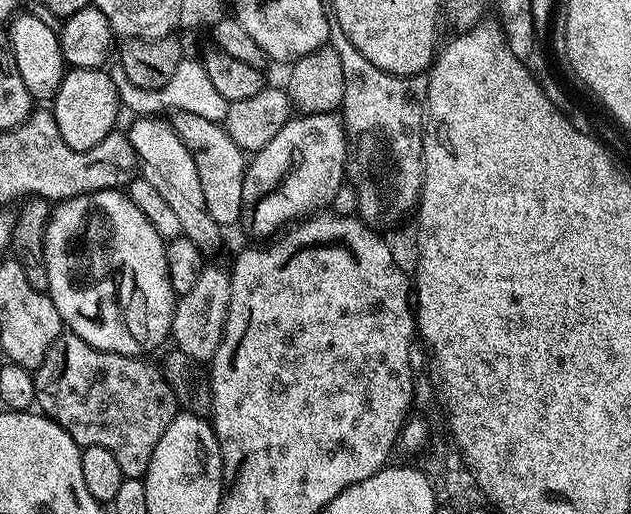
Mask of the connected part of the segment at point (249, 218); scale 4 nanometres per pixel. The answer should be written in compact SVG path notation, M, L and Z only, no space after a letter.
M334 113L293 116L265 148L254 151L252 158L255 159L252 162L250 159L243 171L241 222L251 229L253 237L270 239L288 224L322 211L319 209L329 205L338 196L339 189L344 189L346 134L343 123Z

